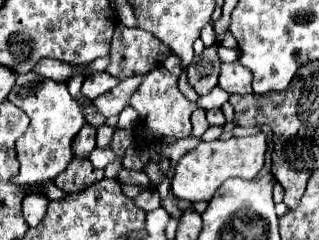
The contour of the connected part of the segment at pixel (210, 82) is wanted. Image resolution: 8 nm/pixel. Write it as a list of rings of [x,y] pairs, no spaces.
[[[215,46],[205,48],[203,54],[195,56],[193,64],[189,64],[189,68],[187,68],[187,80],[189,80],[191,88],[199,96],[211,92],[217,86],[219,68],[221,68],[221,60],[217,56],[217,48]]]

